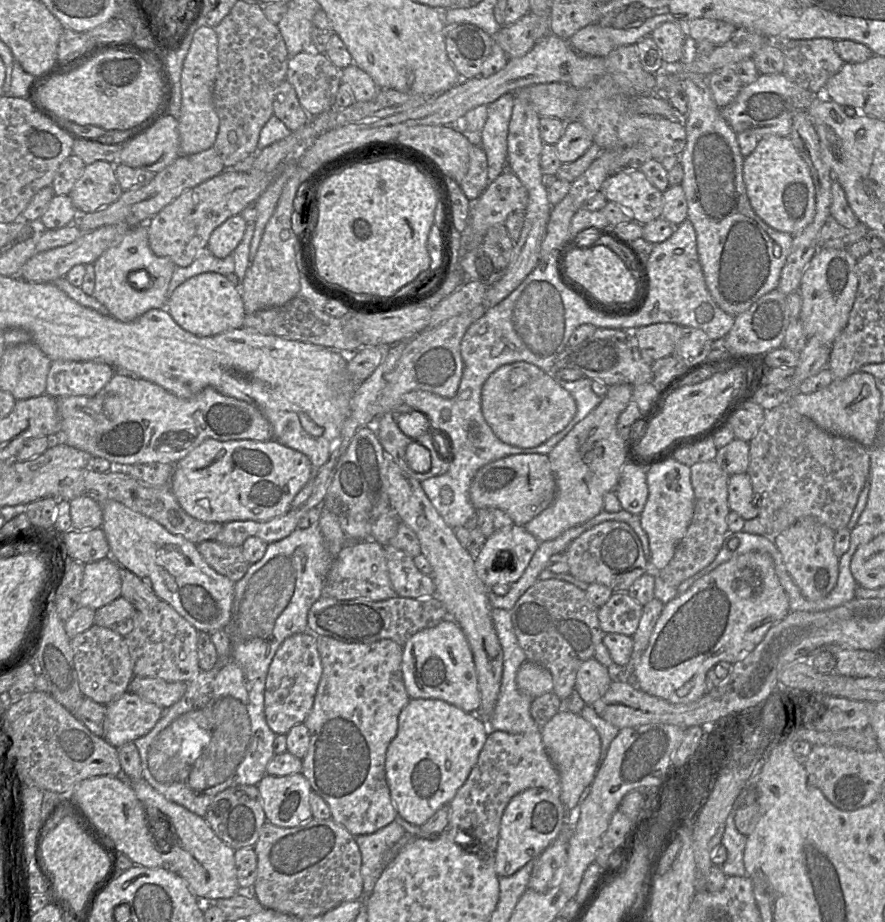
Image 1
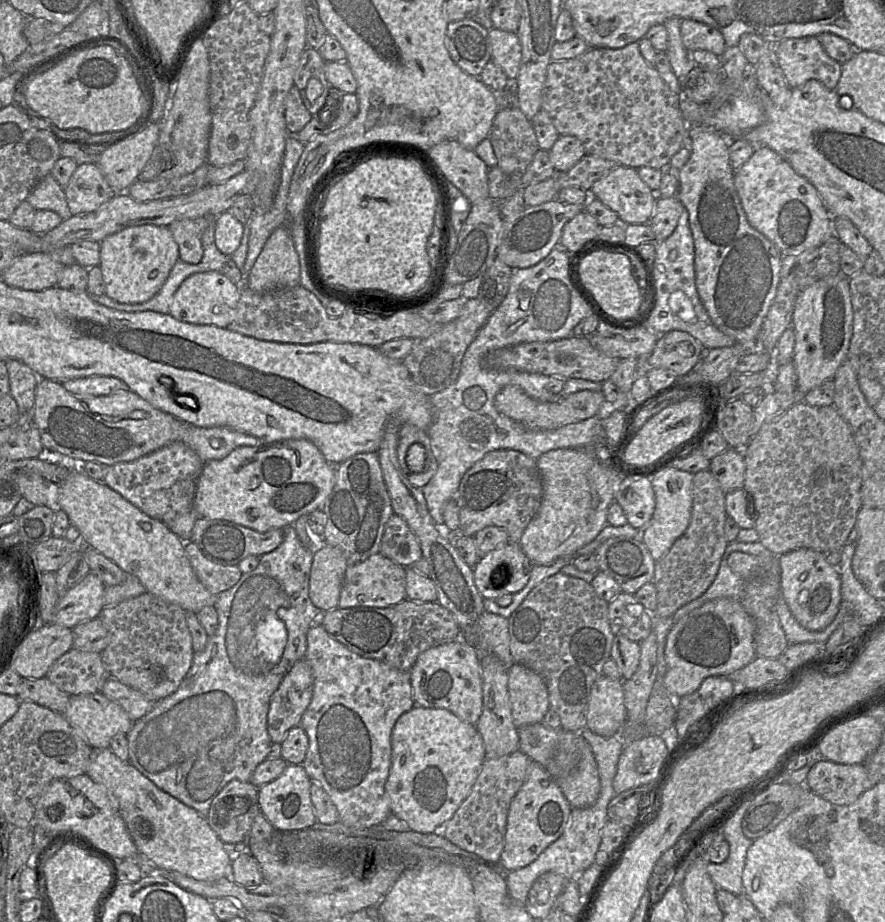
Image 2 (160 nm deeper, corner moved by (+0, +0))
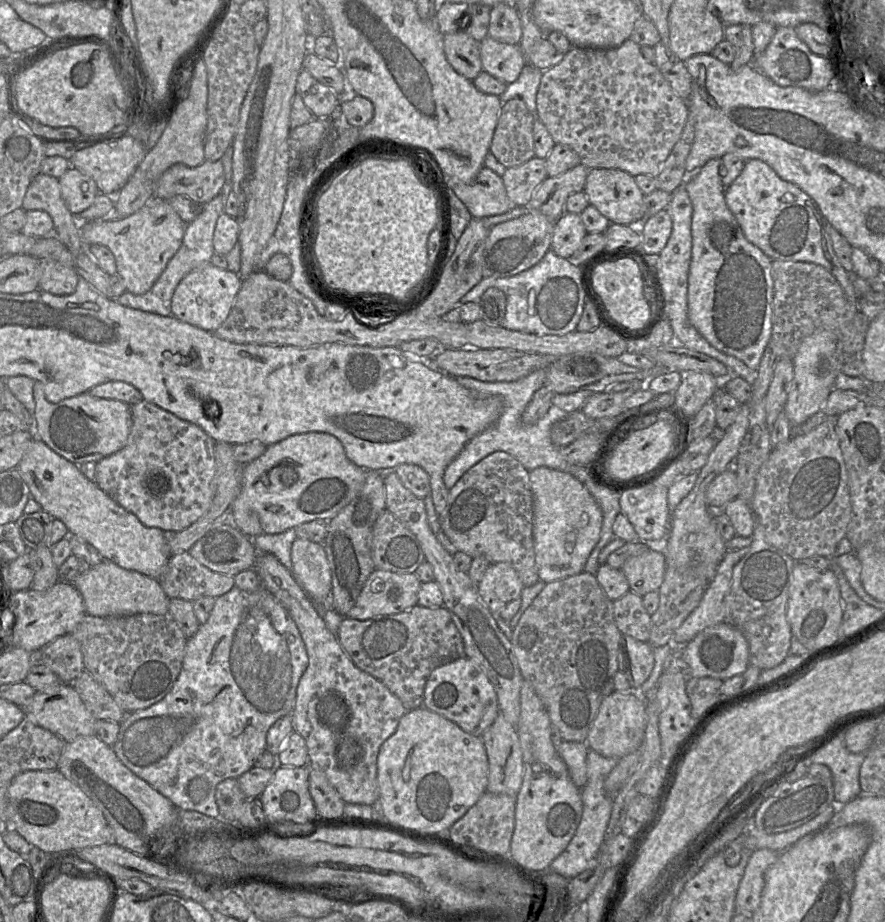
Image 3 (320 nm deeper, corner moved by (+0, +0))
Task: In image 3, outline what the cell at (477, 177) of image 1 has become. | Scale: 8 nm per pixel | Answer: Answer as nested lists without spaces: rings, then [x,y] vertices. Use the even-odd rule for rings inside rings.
[[[533,157],[520,166],[506,168],[501,177],[515,206],[527,206],[535,189],[548,177],[545,159]]]

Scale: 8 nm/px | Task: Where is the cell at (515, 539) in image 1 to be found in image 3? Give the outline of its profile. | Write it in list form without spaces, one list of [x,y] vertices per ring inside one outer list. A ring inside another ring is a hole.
[[[504,562],[490,564],[477,587],[492,614],[500,614],[509,602],[521,596],[525,588],[515,569]]]

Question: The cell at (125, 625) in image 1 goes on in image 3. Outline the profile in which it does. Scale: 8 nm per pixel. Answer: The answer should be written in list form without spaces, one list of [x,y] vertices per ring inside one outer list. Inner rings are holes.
[[[71,634],[46,645],[41,650],[41,661],[65,684],[73,684],[85,670],[80,644]]]

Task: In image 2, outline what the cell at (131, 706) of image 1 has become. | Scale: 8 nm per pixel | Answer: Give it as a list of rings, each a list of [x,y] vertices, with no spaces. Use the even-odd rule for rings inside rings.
[[[101,692],[71,695],[63,715],[92,749],[109,748],[115,735],[127,734],[134,724],[118,703]]]

